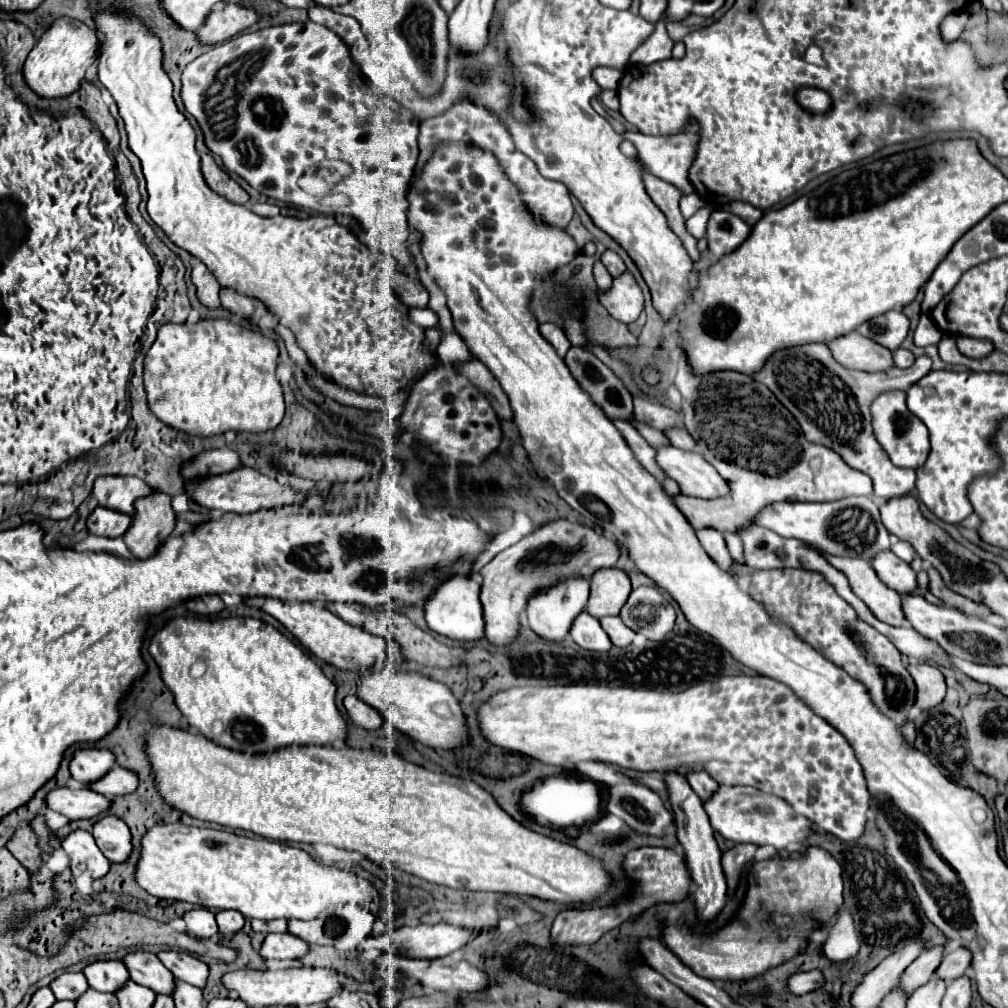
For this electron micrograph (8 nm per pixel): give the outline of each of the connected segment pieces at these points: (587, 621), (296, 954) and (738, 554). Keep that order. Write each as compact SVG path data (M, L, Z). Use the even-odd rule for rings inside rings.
M586 611L576 617L576 623L572 623L570 635L572 635L572 639L574 639L576 645L580 645L580 647L584 647L588 651L604 653L604 651L608 651L612 647L610 637L602 629L600 621L592 619Z
M268 935L262 943L260 955L270 961L270 959L302 959L304 955L310 953L310 945L306 941L300 941L294 935Z
M724 533L724 539L726 539L726 543L728 543L728 549L730 549L730 555L732 555L732 559L734 561L738 561L738 563L744 563L744 557L742 557L742 541L740 541L740 537L736 535L736 533Z

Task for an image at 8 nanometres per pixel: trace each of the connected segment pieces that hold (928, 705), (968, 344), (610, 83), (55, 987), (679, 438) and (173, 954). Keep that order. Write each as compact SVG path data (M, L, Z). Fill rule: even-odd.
M916 663L908 665L908 671L916 683L916 707L926 711L942 703L946 695L946 681L938 667L928 663Z
M960 337L960 353L966 355L966 357L972 357L972 359L978 359L978 357L986 357L994 351L992 343L988 341L978 341L978 339L968 339L968 337Z
M600 66L593 70L592 77L602 88L617 90L623 73L615 68Z
M62 973L58 979L50 983L50 989L58 1001L62 999L76 1001L80 995L88 991L88 981L82 973Z
M672 429L672 431L666 431L666 437L670 439L670 443L678 449L684 449L684 451L694 451L696 449L696 441L690 437L690 433L686 429Z
M162 951L162 953L158 953L158 959L174 975L174 979L190 983L200 989L206 987L208 965L202 963L200 959L186 955L186 953L178 953L178 951Z

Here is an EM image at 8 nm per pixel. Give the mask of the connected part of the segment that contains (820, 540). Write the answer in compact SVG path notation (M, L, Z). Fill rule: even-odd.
M848 497L830 503L772 503L756 515L756 525L766 527L782 537L802 539L828 555L858 557L872 561L878 553L890 551L888 529L880 521L878 505L870 497ZM844 511L850 511L850 517Z

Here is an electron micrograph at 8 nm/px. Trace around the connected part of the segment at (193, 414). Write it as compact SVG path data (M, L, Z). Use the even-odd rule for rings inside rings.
M202 319L202 321L194 323L194 325L190 325L190 323L164 323L158 329L158 337L156 337L154 345L146 353L144 387L148 391L148 403L152 407L152 413L162 423L166 423L170 427L176 427L180 431L186 431L186 433L192 433L192 435L218 435L218 433L224 433L228 429L260 433L260 431L276 427L284 417L284 393L282 393L280 381L276 379L276 365L278 365L278 343L272 337L268 337L268 335L264 335L260 331L254 331L250 327L242 327L242 331L238 331L238 325L234 321L230 321L230 319Z

